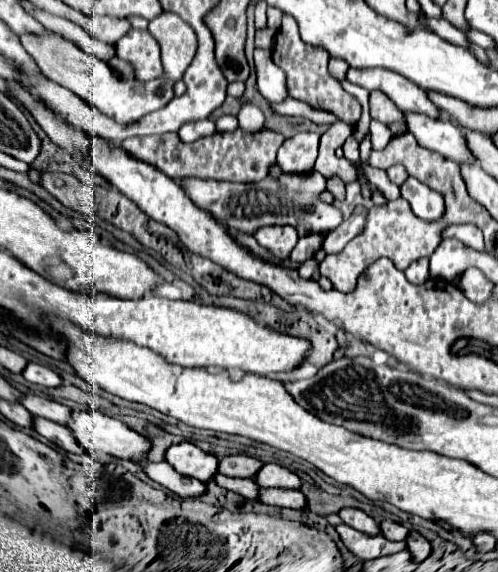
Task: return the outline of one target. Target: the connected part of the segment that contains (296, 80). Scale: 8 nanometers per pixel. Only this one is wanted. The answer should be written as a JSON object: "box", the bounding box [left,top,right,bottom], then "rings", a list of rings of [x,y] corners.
{"box":[273,16,361,126],"rings":[[[283,16],[283,26],[277,32],[275,38],[275,46],[273,46],[273,62],[283,68],[283,72],[287,74],[287,92],[291,98],[307,102],[311,108],[315,110],[325,110],[335,114],[341,122],[355,126],[361,118],[361,104],[357,102],[355,96],[347,94],[339,80],[335,80],[329,72],[327,72],[327,62],[329,62],[329,54],[323,48],[315,48],[305,44],[299,38],[299,28],[297,22],[291,16]]]}

